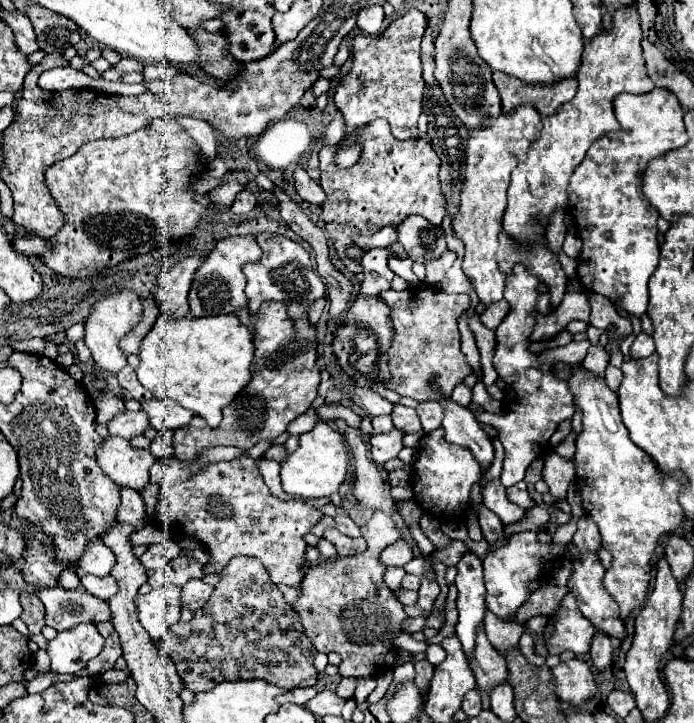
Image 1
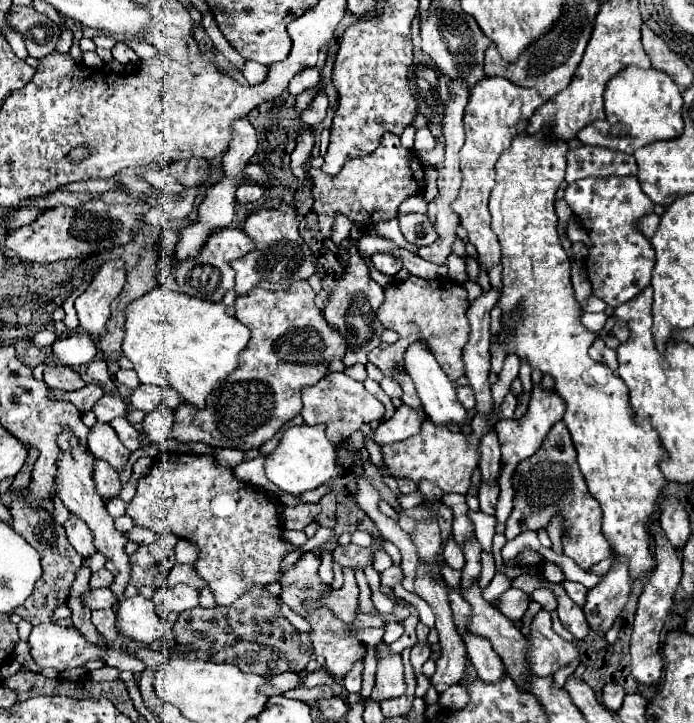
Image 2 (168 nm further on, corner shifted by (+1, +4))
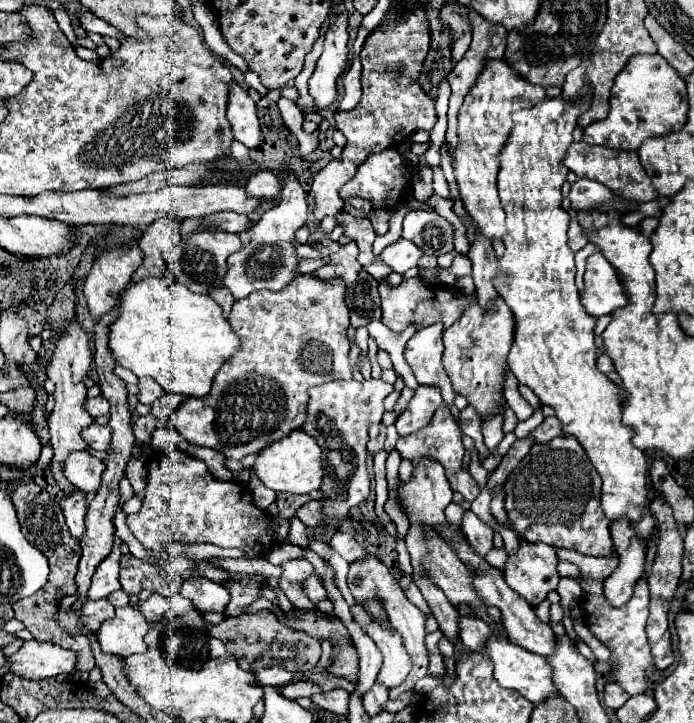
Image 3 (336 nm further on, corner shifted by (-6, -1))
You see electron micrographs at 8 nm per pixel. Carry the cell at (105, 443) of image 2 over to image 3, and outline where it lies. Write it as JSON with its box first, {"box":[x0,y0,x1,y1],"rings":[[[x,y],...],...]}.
{"box":[83,425,111,451],"rings":[[[91,425],[83,431],[83,437],[85,441],[91,445],[91,449],[97,449],[97,451],[107,451],[111,447],[111,429],[109,425]]]}

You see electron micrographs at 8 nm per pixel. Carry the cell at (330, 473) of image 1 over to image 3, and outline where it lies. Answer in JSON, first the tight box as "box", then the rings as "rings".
{"box":[253,429,325,493],"rings":[[[295,429],[285,439],[275,441],[267,449],[263,449],[253,467],[257,477],[265,483],[265,487],[273,489],[275,493],[311,493],[315,489],[321,489],[325,477],[323,451],[319,449],[315,437],[303,433],[303,429]]]}

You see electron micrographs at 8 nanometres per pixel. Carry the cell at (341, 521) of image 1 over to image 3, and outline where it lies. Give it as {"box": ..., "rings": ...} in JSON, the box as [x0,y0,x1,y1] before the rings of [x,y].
{"box":[297,501,325,529],"rings":[[[309,501],[305,503],[299,511],[297,511],[297,517],[311,529],[315,527],[321,527],[323,521],[325,521],[325,515],[323,515],[323,501]]]}

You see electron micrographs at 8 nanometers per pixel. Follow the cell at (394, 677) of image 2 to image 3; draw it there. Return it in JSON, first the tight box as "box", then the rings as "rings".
{"box":[367,601,411,689],"rings":[[[369,601],[367,611],[371,615],[371,625],[367,627],[367,635],[377,643],[379,651],[383,653],[383,667],[379,671],[377,681],[381,685],[385,685],[387,689],[393,689],[393,687],[401,685],[405,681],[405,677],[409,675],[411,659],[409,659],[399,635],[377,625],[375,619],[385,619],[385,613],[383,613],[383,607],[379,605],[379,601]]]}

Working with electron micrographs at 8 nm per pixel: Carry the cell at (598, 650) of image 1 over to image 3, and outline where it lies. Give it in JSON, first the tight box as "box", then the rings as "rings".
{"box":[603,521,645,607],"rings":[[[627,521],[611,523],[611,537],[619,557],[617,569],[603,581],[603,595],[613,607],[625,605],[635,589],[635,583],[645,571],[645,545],[633,533]]]}

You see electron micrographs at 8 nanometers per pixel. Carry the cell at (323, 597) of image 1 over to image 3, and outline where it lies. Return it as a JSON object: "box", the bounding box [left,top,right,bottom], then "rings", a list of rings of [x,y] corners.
{"box":[279,559,317,609],"rings":[[[297,559],[297,561],[281,563],[281,569],[283,575],[279,579],[279,589],[289,597],[289,601],[297,609],[317,609],[317,603],[313,603],[303,589],[305,579],[313,575],[313,565],[305,559]]]}

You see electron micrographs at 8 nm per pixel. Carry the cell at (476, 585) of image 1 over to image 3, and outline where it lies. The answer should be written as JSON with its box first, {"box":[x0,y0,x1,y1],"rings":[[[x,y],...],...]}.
{"box":[461,511,493,557],"rings":[[[471,511],[465,513],[461,531],[467,537],[467,543],[471,545],[471,549],[479,557],[485,557],[493,549],[493,529],[489,525],[485,525],[475,513],[471,513]]]}

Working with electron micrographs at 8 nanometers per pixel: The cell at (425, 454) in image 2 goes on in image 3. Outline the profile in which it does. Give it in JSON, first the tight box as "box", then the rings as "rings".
{"box":[395,407,481,501],"rings":[[[439,407],[439,409],[435,411],[431,423],[429,423],[425,429],[421,429],[419,433],[411,433],[411,435],[407,435],[407,437],[399,437],[395,449],[401,453],[401,459],[407,459],[407,461],[411,461],[411,463],[417,461],[417,459],[423,459],[423,457],[441,463],[441,465],[445,467],[447,479],[449,479],[449,483],[451,483],[451,489],[453,489],[453,491],[459,491],[459,493],[465,497],[465,501],[477,499],[477,495],[479,495],[481,489],[479,489],[477,481],[471,477],[471,473],[463,467],[465,447],[463,447],[463,443],[461,443],[461,431],[459,431],[455,419],[453,419],[453,415],[451,415],[451,411],[449,411],[447,407]]]}

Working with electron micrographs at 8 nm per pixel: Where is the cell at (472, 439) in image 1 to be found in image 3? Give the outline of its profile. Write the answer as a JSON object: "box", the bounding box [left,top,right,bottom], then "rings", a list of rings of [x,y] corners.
{"box":[405,323,457,405],"rings":[[[441,323],[429,325],[429,327],[421,329],[419,333],[415,333],[405,347],[405,359],[411,365],[419,385],[437,387],[441,391],[443,401],[447,405],[453,405],[453,399],[457,393],[453,391],[451,379],[447,377],[447,373],[443,369],[441,333],[443,333]]]}

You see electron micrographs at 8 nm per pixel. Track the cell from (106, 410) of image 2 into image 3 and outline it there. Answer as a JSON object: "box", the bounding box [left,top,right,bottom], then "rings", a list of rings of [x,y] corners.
{"box":[85,397,109,419],"rings":[[[95,397],[95,399],[87,399],[85,401],[85,407],[89,411],[89,415],[95,419],[95,417],[101,417],[101,415],[109,415],[109,403],[105,401],[105,397]]]}

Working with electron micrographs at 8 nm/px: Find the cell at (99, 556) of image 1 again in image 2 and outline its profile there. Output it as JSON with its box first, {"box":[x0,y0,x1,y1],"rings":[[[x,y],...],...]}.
{"box":[64,514,96,558],"rings":[[[70,514],[70,518],[64,524],[66,528],[66,536],[68,542],[74,546],[74,550],[82,556],[82,558],[90,558],[92,554],[96,554],[96,548],[92,544],[92,534],[88,532],[88,526],[74,514]]]}

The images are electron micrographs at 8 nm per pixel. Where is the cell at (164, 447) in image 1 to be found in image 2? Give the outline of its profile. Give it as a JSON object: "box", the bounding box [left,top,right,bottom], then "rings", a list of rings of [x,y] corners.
{"box":[142,404,172,444],"rings":[[[160,404],[158,408],[152,410],[152,414],[148,412],[142,420],[144,430],[148,432],[148,436],[152,438],[154,444],[160,444],[164,438],[170,436],[170,428],[172,428],[172,408],[168,408],[166,404]]]}

